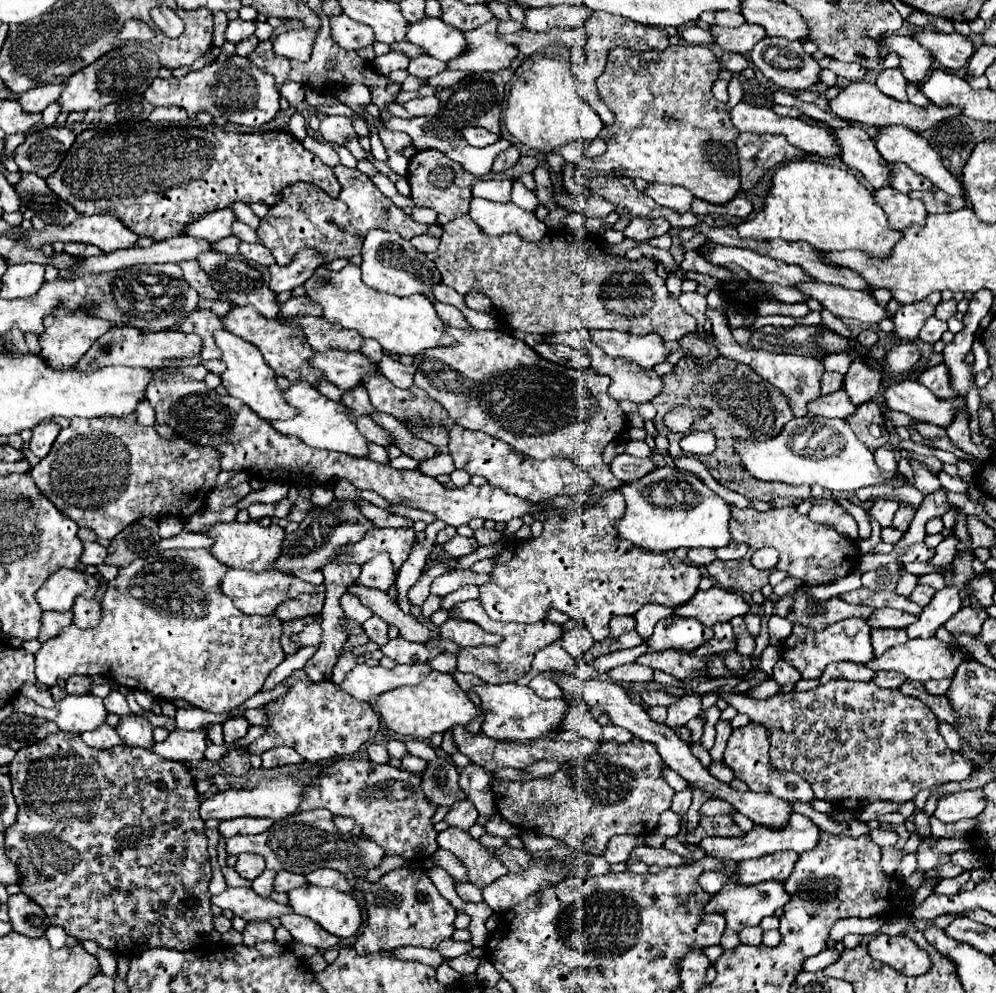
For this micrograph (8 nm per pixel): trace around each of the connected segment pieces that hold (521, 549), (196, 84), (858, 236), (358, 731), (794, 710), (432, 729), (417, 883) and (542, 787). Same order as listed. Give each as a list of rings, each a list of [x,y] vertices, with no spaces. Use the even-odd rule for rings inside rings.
[[[619,490],[605,492],[605,496],[601,496],[595,504],[589,504],[589,506],[577,508],[577,510],[555,510],[555,512],[545,520],[541,538],[531,540],[531,542],[511,540],[511,542],[509,542],[509,548],[503,548],[497,556],[493,556],[493,558],[495,558],[495,570],[491,572],[493,580],[491,580],[489,584],[481,586],[481,604],[483,604],[485,612],[487,612],[493,620],[499,620],[499,622],[527,622],[527,624],[529,624],[529,622],[541,622],[541,618],[545,618],[547,612],[549,612],[551,608],[555,608],[555,610],[561,610],[563,614],[567,614],[569,618],[575,618],[575,620],[585,622],[585,626],[589,628],[589,632],[593,634],[593,638],[595,638],[597,642],[601,642],[601,640],[605,640],[605,638],[609,636],[609,620],[611,620],[613,616],[619,616],[619,614],[635,614],[637,608],[641,608],[641,606],[645,606],[645,604],[649,604],[649,602],[657,602],[657,604],[663,602],[665,606],[677,608],[677,606],[687,604],[687,602],[695,596],[697,586],[699,586],[699,582],[701,582],[701,570],[699,570],[697,566],[691,566],[691,564],[685,564],[685,562],[673,564],[673,562],[667,560],[665,554],[647,552],[647,550],[637,548],[637,546],[633,546],[633,544],[629,544],[627,540],[621,540],[621,538],[617,536],[615,524],[625,516],[625,498],[623,498],[623,494],[621,494]]]
[[[231,56],[227,60],[213,62],[203,70],[191,70],[183,78],[157,78],[147,88],[145,98],[155,106],[183,106],[189,118],[195,118],[199,110],[213,116],[225,116],[235,124],[249,128],[259,128],[275,118],[279,112],[279,90],[275,88],[275,78],[269,72],[259,70],[245,56]]]
[[[795,160],[779,168],[763,210],[743,220],[737,232],[741,238],[755,240],[781,238],[787,242],[809,242],[821,252],[857,248],[871,258],[887,258],[901,238],[901,232],[889,226],[873,194],[855,176],[847,170],[809,160]]]
[[[295,670],[285,682],[289,684],[287,694],[263,706],[269,722],[265,724],[265,734],[251,744],[251,754],[259,756],[277,746],[289,746],[297,750],[303,760],[311,764],[323,764],[351,756],[363,744],[375,738],[381,724],[369,702],[349,696],[331,680],[311,682],[305,670]]]
[[[833,680],[809,692],[775,694],[767,700],[755,700],[745,694],[723,694],[723,698],[735,706],[737,712],[747,714],[751,722],[769,728],[771,762],[775,768],[803,776],[819,800],[827,800],[839,806],[839,810],[857,810],[877,800],[903,804],[925,788],[951,780],[965,780],[973,772],[965,756],[947,748],[937,730],[933,712],[921,700],[905,696],[901,690],[885,690],[873,682]]]
[[[435,670],[415,688],[395,688],[377,696],[377,708],[389,730],[415,740],[427,740],[437,732],[451,730],[453,726],[465,726],[469,720],[481,714],[481,708],[469,700],[453,676]]]
[[[393,870],[391,874],[381,876],[377,884],[369,884],[363,878],[365,872],[355,874],[357,888],[363,892],[367,908],[367,928],[355,942],[357,954],[395,950],[403,946],[421,946],[437,950],[437,946],[443,940],[451,938],[451,934],[455,932],[455,908],[437,892],[425,870]]]
[[[629,740],[625,744],[603,742],[597,752],[585,758],[569,760],[561,768],[531,784],[521,782],[493,782],[493,794],[501,816],[519,830],[539,832],[559,842],[567,842],[575,850],[583,850],[601,856],[605,844],[617,834],[647,836],[657,828],[659,816],[671,808],[675,790],[661,776],[663,760],[657,756],[657,748],[643,740]],[[531,790],[533,802],[525,802]],[[573,814],[579,816],[583,830],[553,830],[553,816]]]

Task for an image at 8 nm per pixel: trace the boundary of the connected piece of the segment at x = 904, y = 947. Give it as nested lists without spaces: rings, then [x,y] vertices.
[[[879,934],[869,942],[869,954],[905,976],[921,976],[929,970],[929,954],[911,938]]]

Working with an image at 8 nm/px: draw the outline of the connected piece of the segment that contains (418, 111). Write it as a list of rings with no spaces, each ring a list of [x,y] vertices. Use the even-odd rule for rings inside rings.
[[[429,96],[429,98],[415,98],[409,100],[407,104],[403,104],[413,116],[435,116],[441,108],[441,102],[437,100],[437,96]]]

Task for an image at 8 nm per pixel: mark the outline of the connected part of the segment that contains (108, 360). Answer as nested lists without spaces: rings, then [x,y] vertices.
[[[113,326],[109,334],[97,338],[97,342],[87,350],[87,354],[75,366],[77,370],[93,370],[103,366],[141,366],[159,370],[163,366],[197,366],[203,340],[197,334],[185,334],[179,330],[161,330],[161,332],[143,332],[133,326]]]

